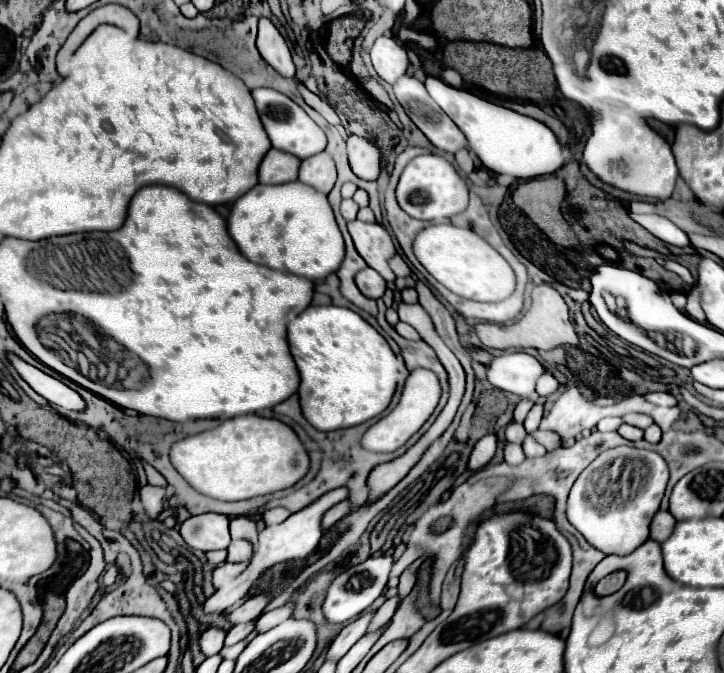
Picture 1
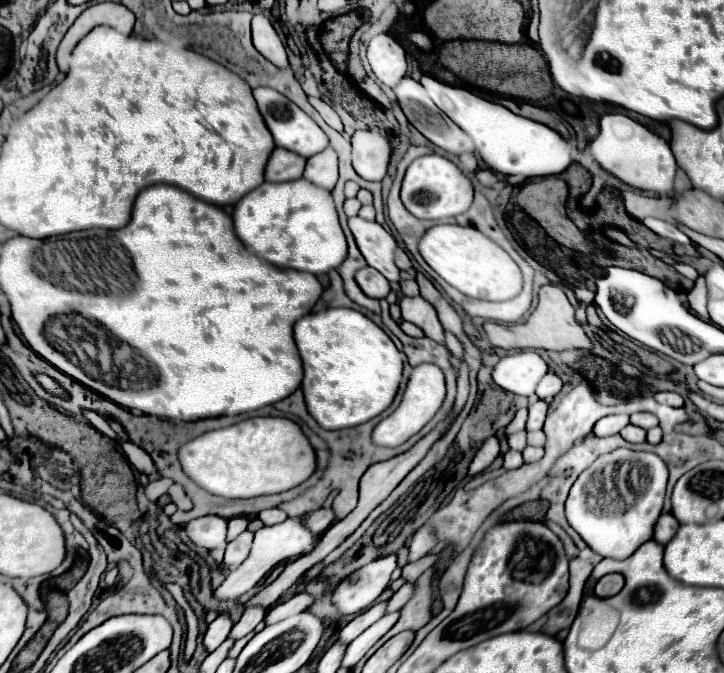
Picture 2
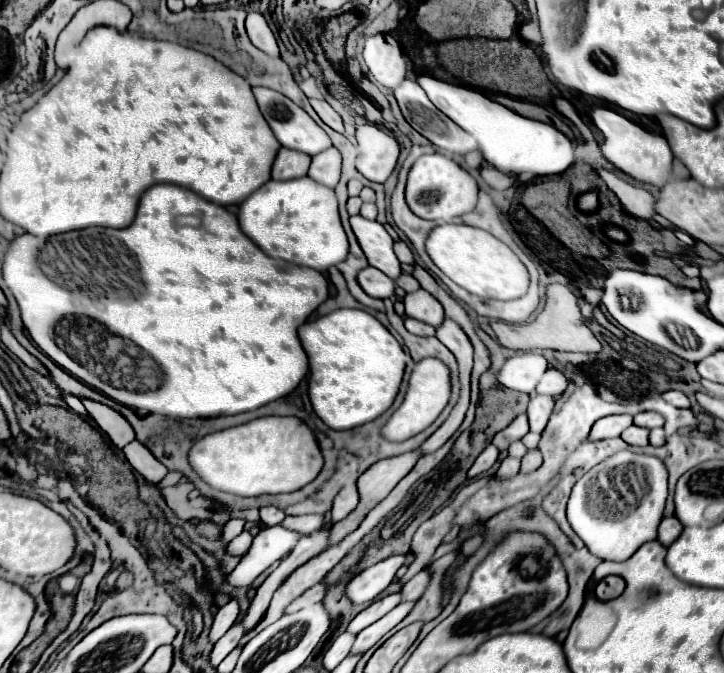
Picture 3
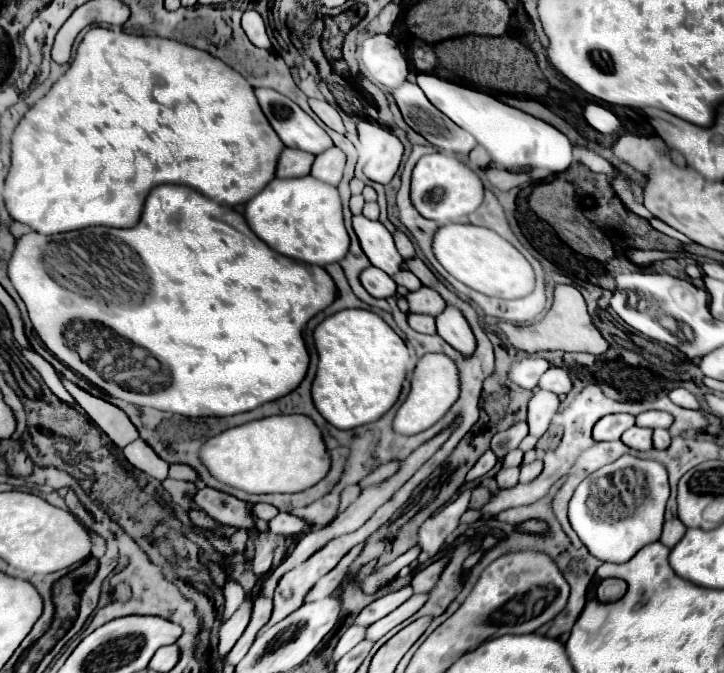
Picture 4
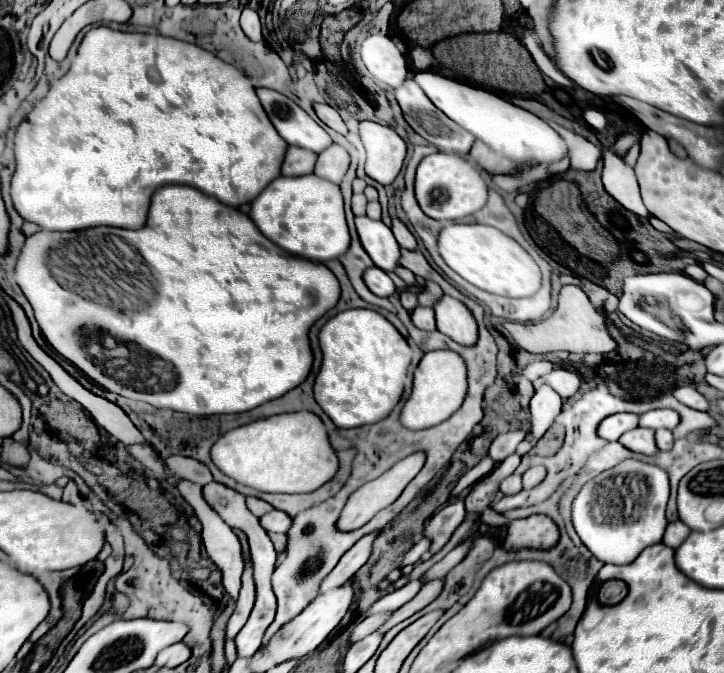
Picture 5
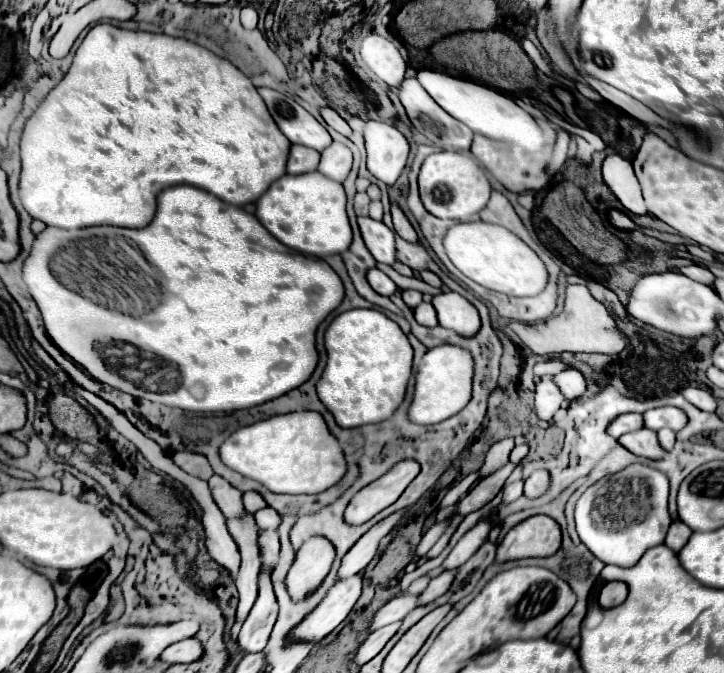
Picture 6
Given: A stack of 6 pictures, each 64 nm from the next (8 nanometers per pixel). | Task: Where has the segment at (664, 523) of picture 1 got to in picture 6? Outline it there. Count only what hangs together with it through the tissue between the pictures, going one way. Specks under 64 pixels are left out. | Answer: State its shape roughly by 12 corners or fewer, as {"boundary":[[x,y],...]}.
{"boundary":[[672,522],[664,544],[680,552],[692,530],[684,522]]}

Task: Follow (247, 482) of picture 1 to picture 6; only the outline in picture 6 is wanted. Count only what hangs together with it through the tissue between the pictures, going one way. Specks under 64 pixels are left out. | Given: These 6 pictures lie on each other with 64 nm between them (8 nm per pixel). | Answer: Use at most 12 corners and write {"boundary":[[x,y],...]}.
{"boundary":[[310,410],[224,440],[230,470],[280,494],[318,494],[346,472]]}

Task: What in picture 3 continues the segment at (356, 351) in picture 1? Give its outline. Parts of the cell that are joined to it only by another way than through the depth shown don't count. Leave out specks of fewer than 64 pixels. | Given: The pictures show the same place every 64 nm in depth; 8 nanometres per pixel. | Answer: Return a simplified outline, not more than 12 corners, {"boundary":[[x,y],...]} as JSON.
{"boundary":[[368,312],[298,328],[332,430],[386,412],[406,352]]}

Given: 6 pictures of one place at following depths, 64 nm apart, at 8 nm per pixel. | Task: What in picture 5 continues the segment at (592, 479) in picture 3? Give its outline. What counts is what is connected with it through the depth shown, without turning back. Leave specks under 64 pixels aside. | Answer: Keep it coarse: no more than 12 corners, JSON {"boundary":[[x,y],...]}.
{"boundary":[[634,458],[588,480],[572,524],[600,560],[662,540],[668,474]]}

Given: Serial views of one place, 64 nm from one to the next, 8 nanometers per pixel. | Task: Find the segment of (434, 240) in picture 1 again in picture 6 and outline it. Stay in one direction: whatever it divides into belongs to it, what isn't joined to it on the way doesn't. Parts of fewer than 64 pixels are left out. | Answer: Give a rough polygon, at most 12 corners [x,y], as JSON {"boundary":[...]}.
{"boundary":[[454,224],[452,264],[480,286],[536,296],[548,272],[510,230]]}

